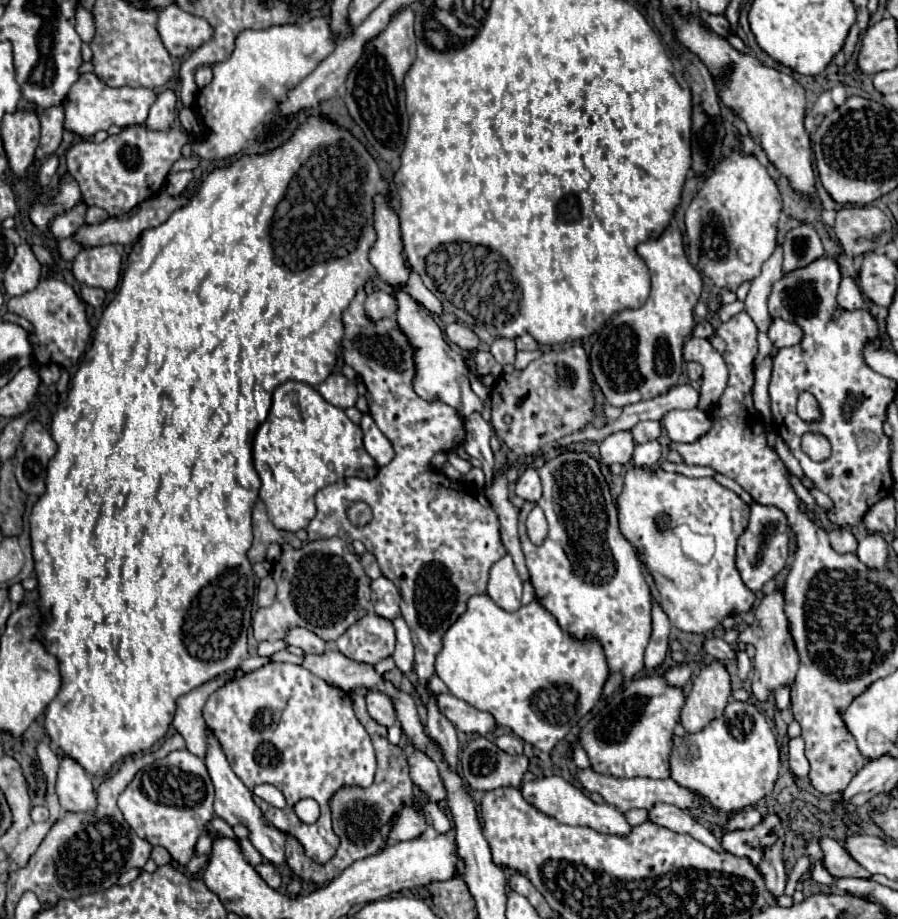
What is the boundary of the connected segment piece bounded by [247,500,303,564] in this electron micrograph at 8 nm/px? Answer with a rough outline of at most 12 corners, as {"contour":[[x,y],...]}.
{"contour":[[261,500],[253,508],[251,564],[263,562],[273,542],[303,546],[293,532],[277,530]]}

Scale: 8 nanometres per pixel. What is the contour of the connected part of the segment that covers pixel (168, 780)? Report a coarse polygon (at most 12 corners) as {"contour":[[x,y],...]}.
{"contour":[[177,750],[137,772],[119,810],[185,868],[215,818],[205,762]]}

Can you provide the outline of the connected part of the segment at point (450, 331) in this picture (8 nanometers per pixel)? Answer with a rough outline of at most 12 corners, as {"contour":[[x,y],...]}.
{"contour":[[447,324],[445,334],[461,350],[479,346],[477,334],[465,324]]}

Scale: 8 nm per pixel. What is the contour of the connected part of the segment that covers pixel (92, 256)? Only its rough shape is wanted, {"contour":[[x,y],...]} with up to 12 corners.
{"contour":[[113,244],[83,248],[73,260],[81,284],[111,292],[121,278]]}

